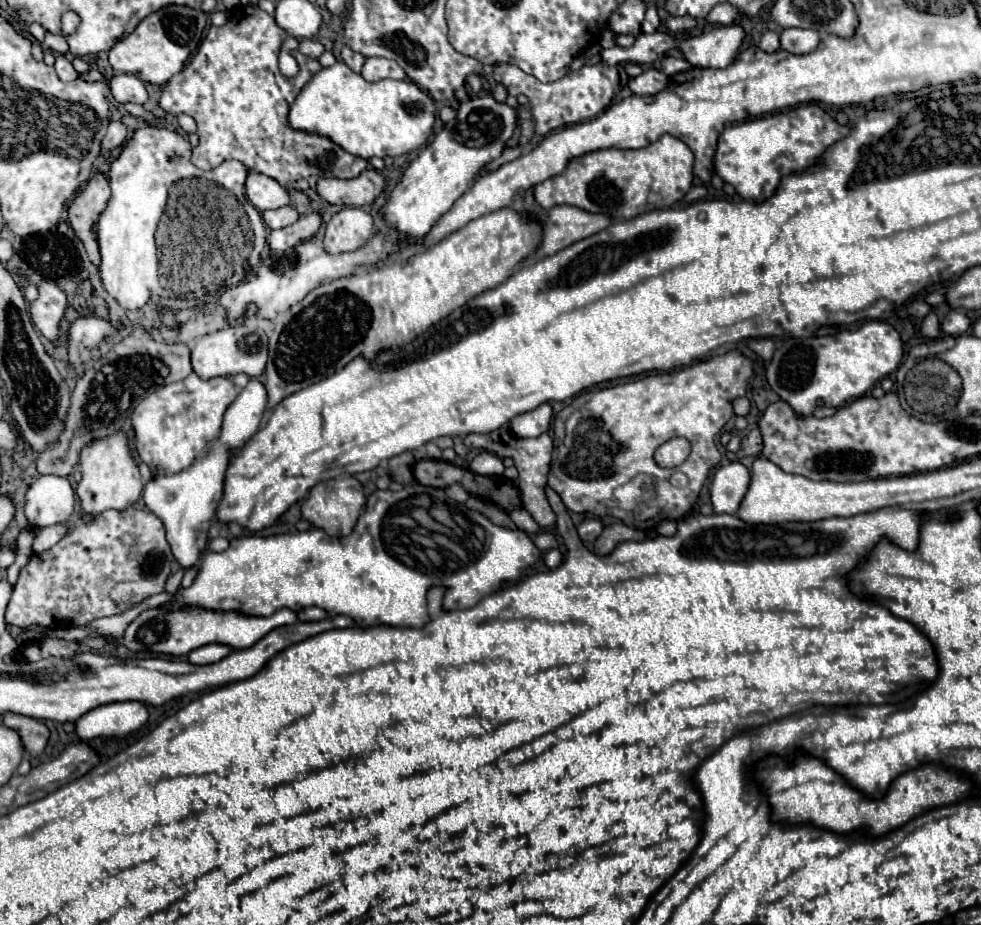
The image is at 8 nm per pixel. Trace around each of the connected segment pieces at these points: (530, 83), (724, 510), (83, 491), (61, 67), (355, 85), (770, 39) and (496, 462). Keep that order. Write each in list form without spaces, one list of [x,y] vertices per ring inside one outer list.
[[[604,62],[600,64],[586,64],[578,72],[568,72],[564,78],[556,82],[540,82],[534,76],[524,74],[520,68],[512,64],[496,64],[494,66],[494,80],[502,84],[510,96],[524,94],[530,102],[530,112],[534,120],[534,132],[538,136],[546,136],[548,132],[568,126],[568,124],[578,124],[588,118],[598,116],[604,112],[612,98],[620,92],[620,74],[616,66],[608,66]]]
[[[742,462],[720,466],[710,486],[712,508],[716,514],[736,514],[750,484],[750,472]]]
[[[114,432],[112,436],[92,440],[80,450],[80,466],[82,466],[82,480],[78,482],[76,494],[80,498],[82,506],[82,522],[92,522],[100,512],[114,508],[114,510],[126,510],[130,508],[142,494],[142,476],[138,470],[138,464],[134,462],[128,438],[124,432]]]
[[[58,54],[56,56],[56,62],[54,62],[54,68],[56,68],[56,74],[62,82],[70,82],[70,80],[76,80],[78,78],[78,72],[74,70],[72,62],[68,60],[68,56],[62,56]]]
[[[336,62],[330,68],[322,68],[312,76],[308,84],[300,90],[294,104],[288,112],[288,124],[292,130],[302,130],[308,134],[318,134],[330,138],[334,144],[344,148],[346,152],[360,156],[364,160],[372,156],[400,156],[420,148],[434,126],[434,102],[432,98],[422,92],[410,80],[380,80],[380,82],[366,82],[360,74],[352,72],[344,62]]]
[[[772,30],[764,32],[764,36],[760,40],[760,48],[764,52],[776,52],[780,48],[780,36],[776,32],[772,32]]]
[[[483,451],[470,462],[470,470],[482,476],[502,475],[505,466],[502,459],[494,456],[494,453]]]

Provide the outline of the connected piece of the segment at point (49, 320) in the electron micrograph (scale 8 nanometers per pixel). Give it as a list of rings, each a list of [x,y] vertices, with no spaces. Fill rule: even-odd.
[[[46,280],[38,284],[38,290],[40,290],[38,300],[30,304],[32,322],[52,344],[58,344],[60,320],[64,318],[68,308],[66,294],[54,282],[46,282]]]

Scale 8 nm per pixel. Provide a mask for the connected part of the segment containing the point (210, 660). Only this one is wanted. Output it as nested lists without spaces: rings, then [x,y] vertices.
[[[206,644],[206,646],[200,646],[200,648],[192,650],[192,652],[188,654],[188,660],[190,660],[192,664],[204,666],[204,664],[214,664],[214,662],[222,660],[222,658],[228,656],[228,654],[230,654],[230,648],[224,646],[224,644]]]

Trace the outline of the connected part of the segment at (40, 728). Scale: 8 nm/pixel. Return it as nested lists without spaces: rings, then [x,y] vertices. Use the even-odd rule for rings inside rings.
[[[4,714],[4,726],[8,726],[10,730],[16,730],[20,734],[22,746],[30,756],[40,756],[46,748],[48,742],[48,728],[34,718],[28,716],[20,716],[20,714]]]

